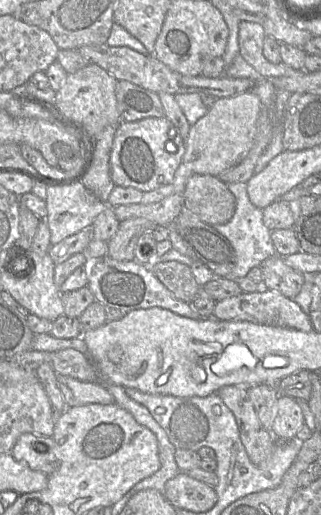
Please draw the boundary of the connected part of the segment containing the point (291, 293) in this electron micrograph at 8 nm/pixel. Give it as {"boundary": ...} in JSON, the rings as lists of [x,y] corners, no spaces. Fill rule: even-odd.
{"boundary":[[[273,255],[260,264],[263,289],[275,291],[293,299],[305,283],[305,275],[284,262],[284,257]]]}

